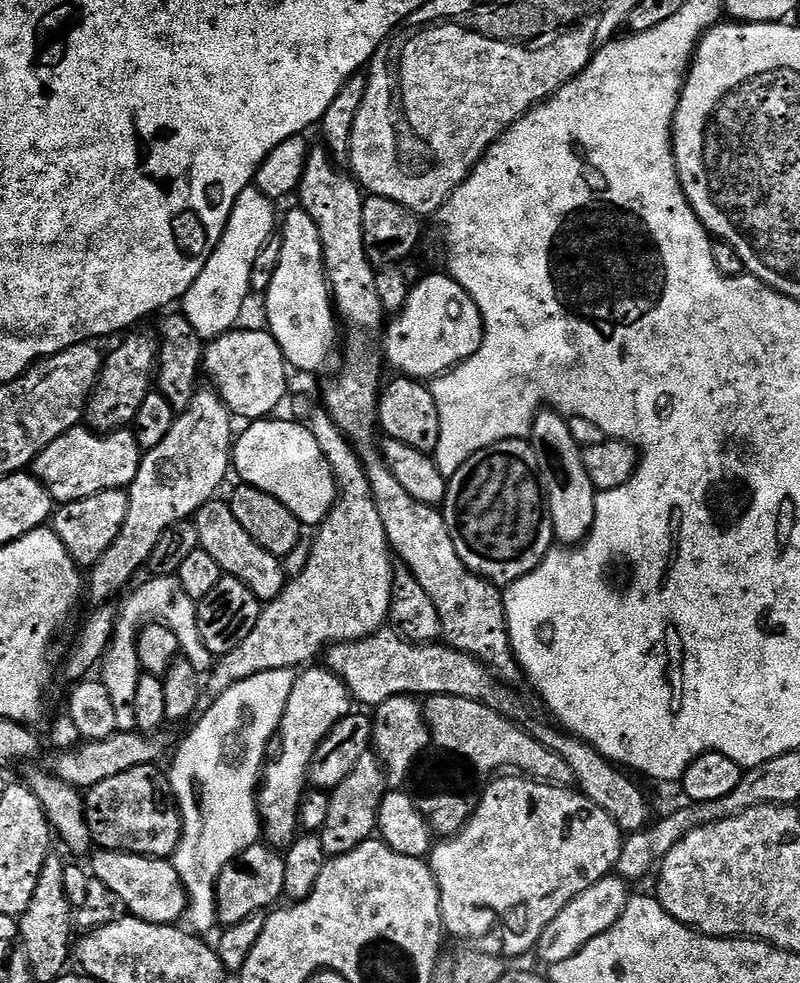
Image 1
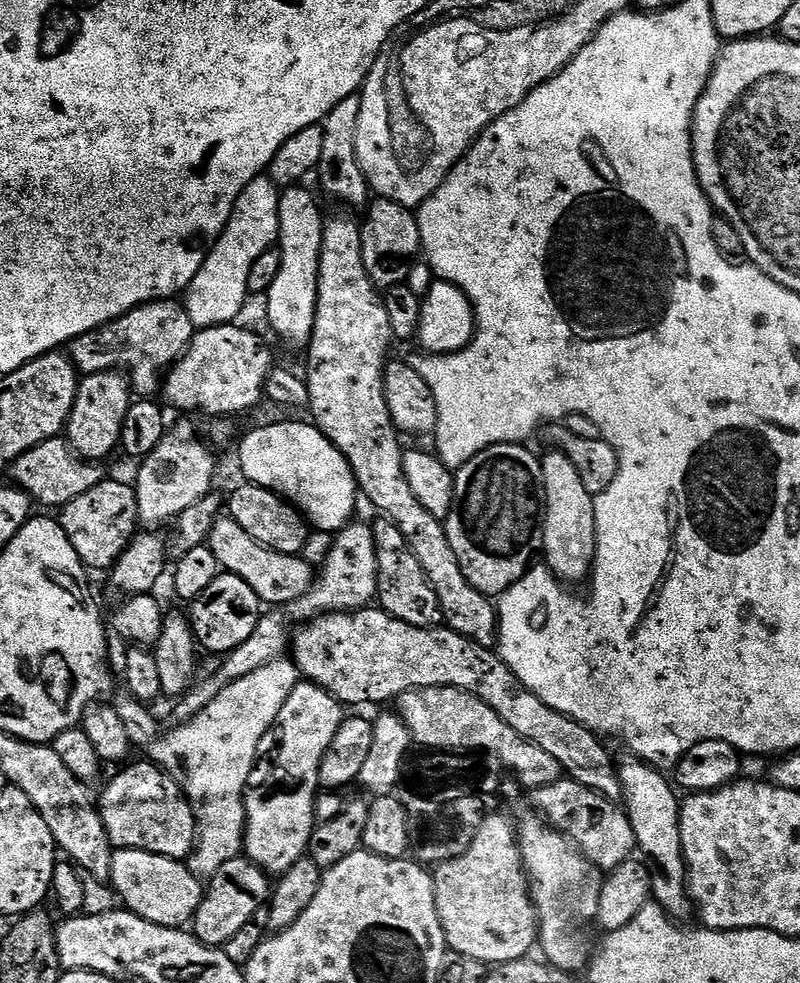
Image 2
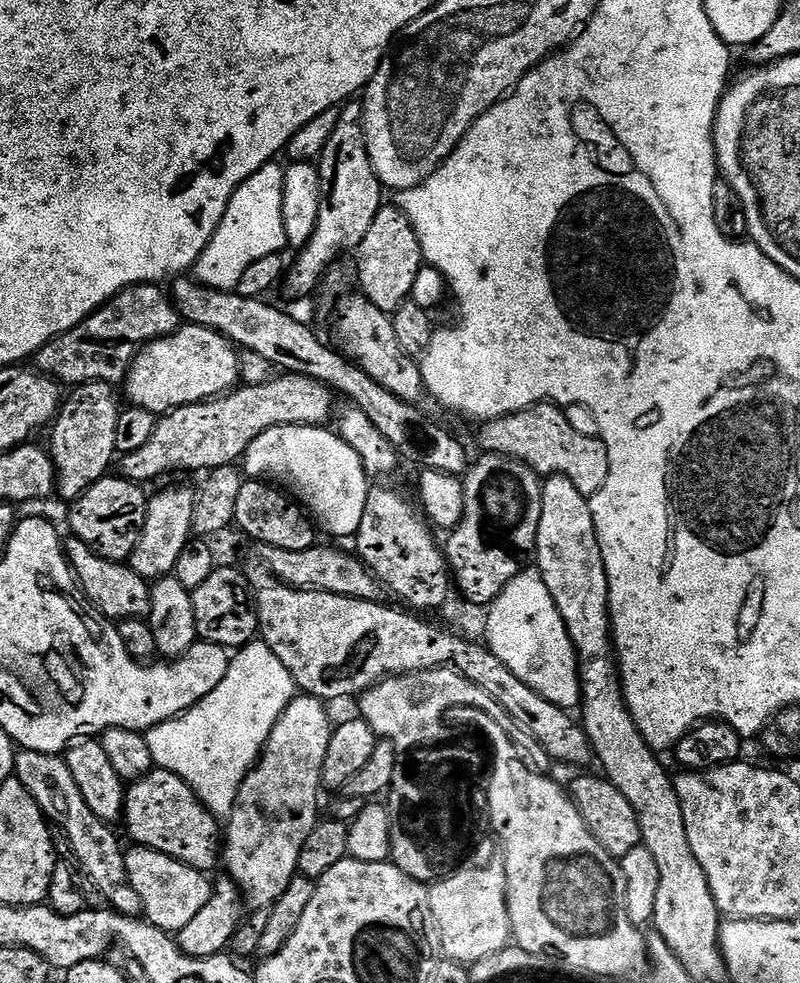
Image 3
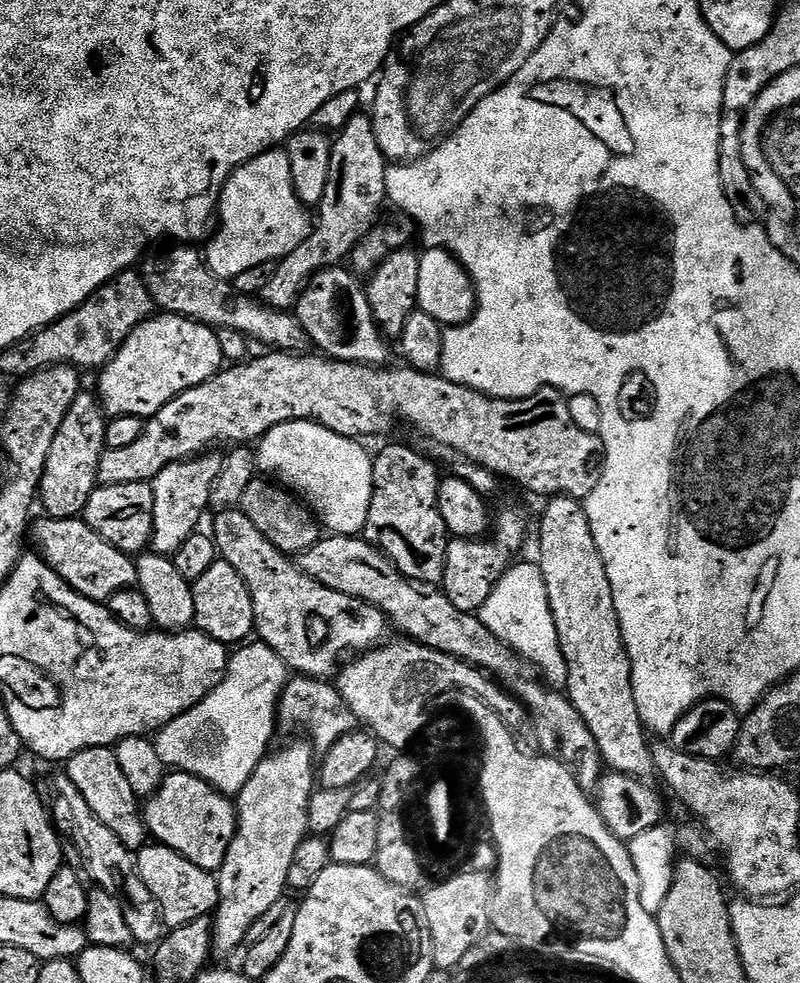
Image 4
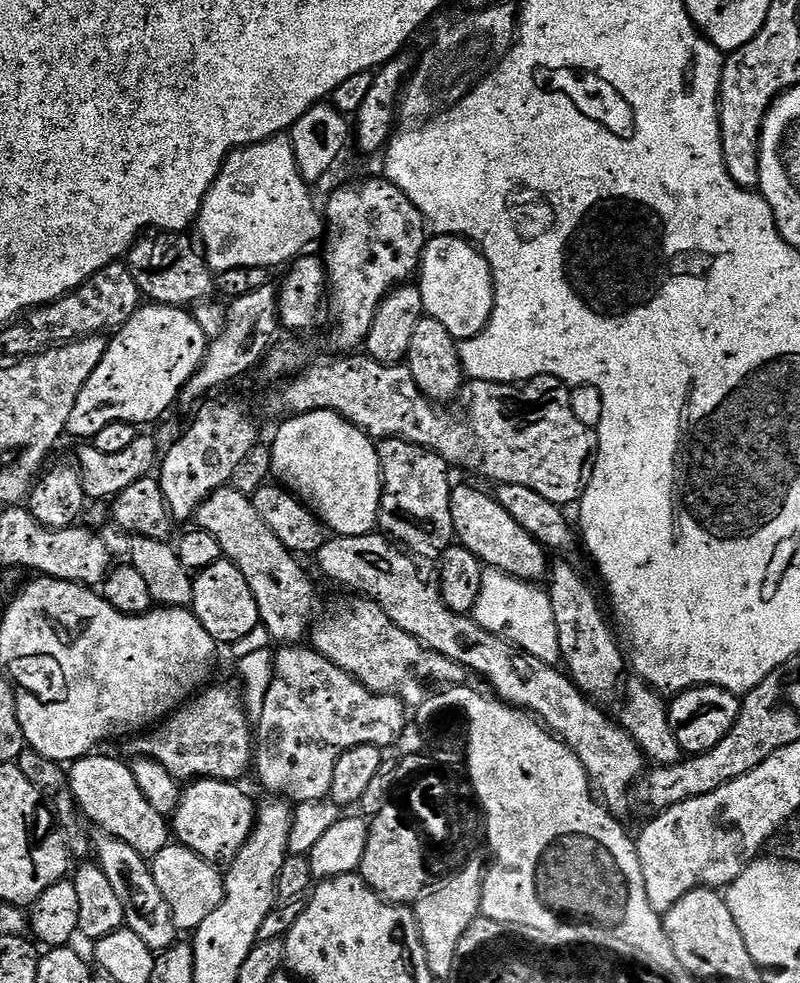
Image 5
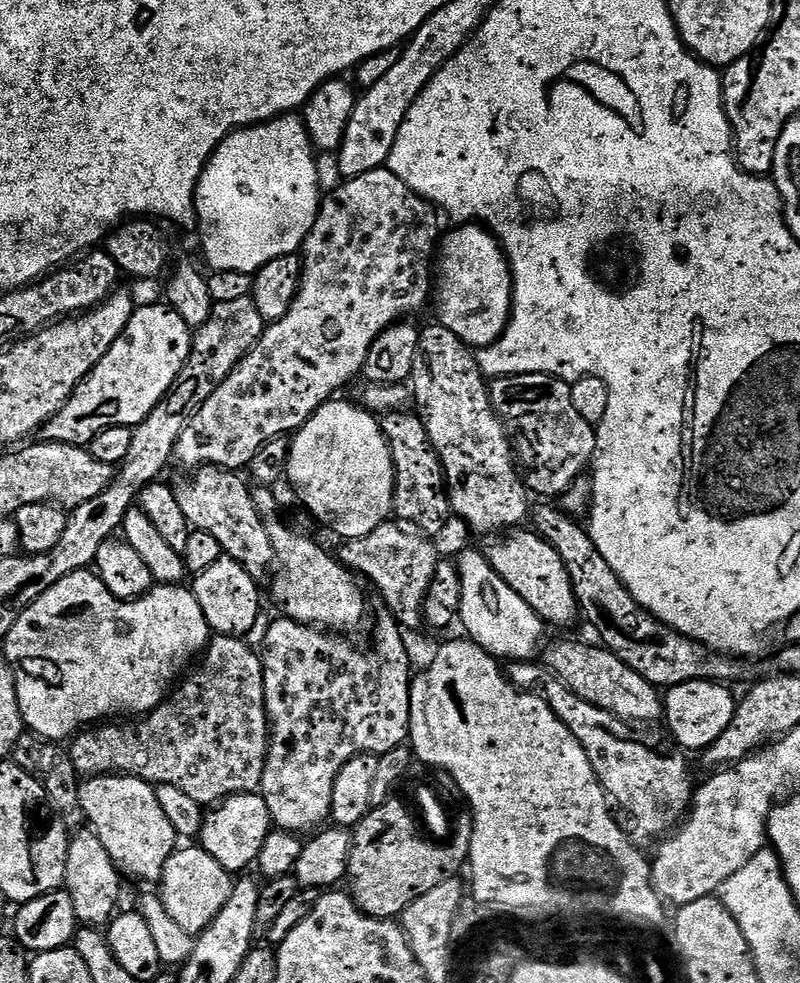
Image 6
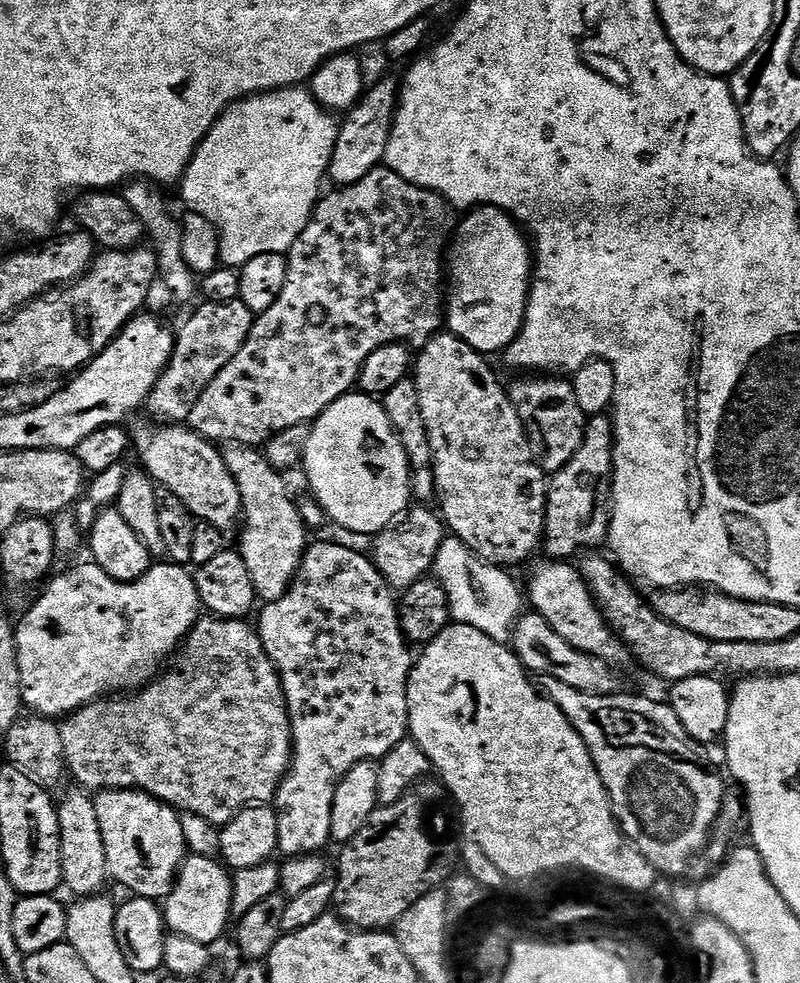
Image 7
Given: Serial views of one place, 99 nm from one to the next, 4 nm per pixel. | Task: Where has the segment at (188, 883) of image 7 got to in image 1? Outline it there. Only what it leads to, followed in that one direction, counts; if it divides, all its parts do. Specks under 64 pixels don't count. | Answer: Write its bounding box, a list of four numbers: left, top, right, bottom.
[91,850,188,924]

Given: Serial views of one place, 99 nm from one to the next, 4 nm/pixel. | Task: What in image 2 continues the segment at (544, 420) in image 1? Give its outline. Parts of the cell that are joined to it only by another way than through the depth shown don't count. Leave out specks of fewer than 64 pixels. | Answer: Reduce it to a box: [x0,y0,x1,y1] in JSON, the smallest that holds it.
[540,450,596,584]

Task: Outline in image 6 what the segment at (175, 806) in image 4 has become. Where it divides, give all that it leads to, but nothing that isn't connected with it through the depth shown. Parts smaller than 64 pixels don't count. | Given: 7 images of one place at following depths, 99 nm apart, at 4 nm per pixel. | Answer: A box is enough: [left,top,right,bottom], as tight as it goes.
[198,792,274,874]

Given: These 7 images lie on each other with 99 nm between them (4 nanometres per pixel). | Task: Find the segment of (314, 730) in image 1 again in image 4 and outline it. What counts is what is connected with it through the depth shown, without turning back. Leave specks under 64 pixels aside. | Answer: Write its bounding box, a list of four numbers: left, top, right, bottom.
[212,738,314,956]

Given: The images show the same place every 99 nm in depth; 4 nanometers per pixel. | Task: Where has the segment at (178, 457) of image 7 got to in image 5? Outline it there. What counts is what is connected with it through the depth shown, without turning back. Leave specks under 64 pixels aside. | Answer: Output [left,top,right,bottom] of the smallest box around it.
[194,486,316,645]

